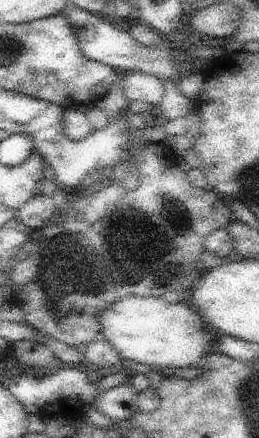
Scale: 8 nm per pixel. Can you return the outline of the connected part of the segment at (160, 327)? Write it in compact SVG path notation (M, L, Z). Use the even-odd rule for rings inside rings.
M128 295L116 301L112 307L100 313L100 334L123 359L130 359L135 363L146 363L157 370L164 367L198 367L198 361L210 351L214 337L206 331L206 321L200 313L186 301L169 303L156 296L133 296Z

